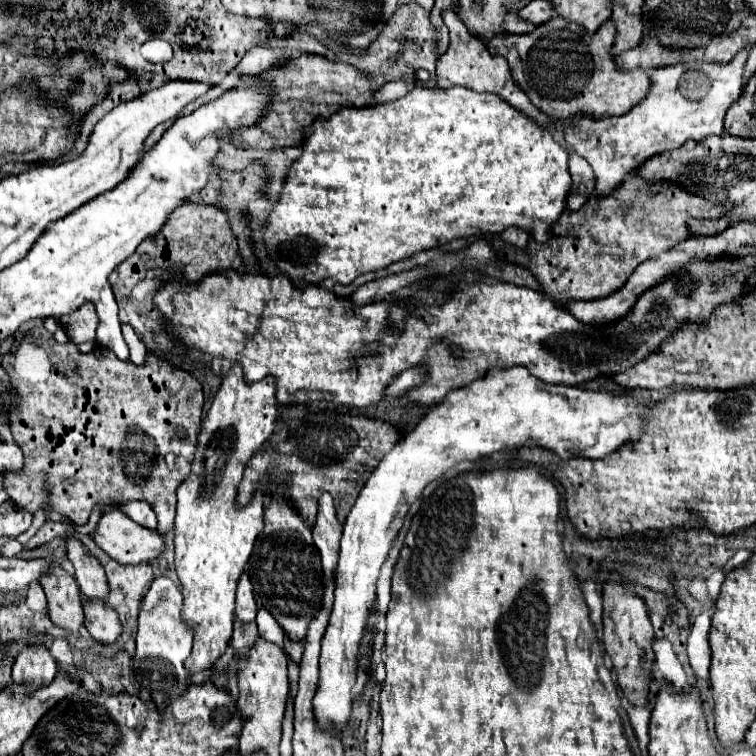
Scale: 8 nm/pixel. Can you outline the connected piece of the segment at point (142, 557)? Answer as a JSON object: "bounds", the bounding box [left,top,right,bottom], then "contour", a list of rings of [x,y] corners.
{"bounds":[93,507,165,565],"contour":[[[111,507],[109,511],[103,513],[103,517],[97,523],[93,541],[115,561],[123,563],[123,565],[137,565],[143,561],[153,561],[157,559],[163,549],[165,549],[165,541],[163,535],[159,531],[151,531],[147,527],[141,527],[139,523],[135,523],[133,519],[129,519],[119,507]]]}

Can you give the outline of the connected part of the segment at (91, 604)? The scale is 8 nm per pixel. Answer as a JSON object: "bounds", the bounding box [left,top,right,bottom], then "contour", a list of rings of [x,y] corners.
{"bounds":[81,597,121,643],"contour":[[[83,597],[81,601],[85,611],[85,627],[91,637],[103,643],[113,643],[121,635],[117,613],[105,601],[91,601],[87,597]]]}

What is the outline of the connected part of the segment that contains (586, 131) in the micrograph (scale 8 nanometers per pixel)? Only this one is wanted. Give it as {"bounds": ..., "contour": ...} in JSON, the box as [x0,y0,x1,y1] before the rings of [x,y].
{"bounds":[563,49,747,197],"contour":[[[741,49],[727,65],[693,63],[651,69],[651,89],[647,97],[637,103],[629,113],[609,119],[575,117],[563,129],[563,139],[569,149],[577,151],[589,161],[595,171],[595,195],[607,197],[623,177],[635,171],[645,159],[655,153],[679,149],[687,139],[701,141],[709,135],[723,133],[723,119],[727,109],[741,95],[741,75],[747,61],[747,49]]]}

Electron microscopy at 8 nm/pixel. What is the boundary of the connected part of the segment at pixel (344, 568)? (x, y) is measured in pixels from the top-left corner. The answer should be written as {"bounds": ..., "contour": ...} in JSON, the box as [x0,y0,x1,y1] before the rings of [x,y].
{"bounds":[313,367,647,731],"contour":[[[509,367],[509,369],[487,369],[485,377],[479,381],[455,389],[447,393],[447,397],[431,407],[431,411],[419,421],[419,425],[379,461],[373,469],[371,477],[367,479],[365,487],[361,489],[347,521],[343,525],[341,537],[341,553],[335,573],[335,603],[329,617],[327,631],[321,641],[321,675],[317,695],[313,699],[317,719],[323,727],[333,725],[335,731],[343,731],[345,723],[351,715],[351,687],[357,679],[357,655],[359,655],[359,641],[365,631],[365,621],[369,617],[369,609],[375,603],[377,593],[377,579],[381,565],[391,549],[391,541],[397,537],[409,507],[421,497],[423,489],[439,479],[447,469],[459,465],[461,461],[477,461],[489,457],[495,451],[503,449],[517,449],[517,447],[543,447],[559,455],[561,459],[571,457],[587,457],[587,459],[603,459],[615,449],[619,449],[629,439],[637,439],[643,433],[643,413],[647,411],[647,403],[635,401],[629,395],[613,395],[609,391],[591,391],[579,387],[563,387],[563,385],[549,385],[533,375],[527,373],[525,367]]]}

